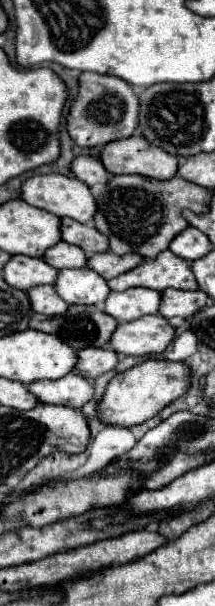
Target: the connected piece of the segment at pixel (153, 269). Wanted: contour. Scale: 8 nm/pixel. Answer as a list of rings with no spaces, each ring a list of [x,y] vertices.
[[[163,251],[155,259],[143,261],[133,271],[127,271],[127,273],[107,281],[107,285],[113,291],[125,291],[131,287],[147,287],[147,289],[155,289],[155,291],[165,291],[167,287],[185,289],[185,291],[197,289],[197,281],[191,273],[189,263],[179,259],[171,251]]]

